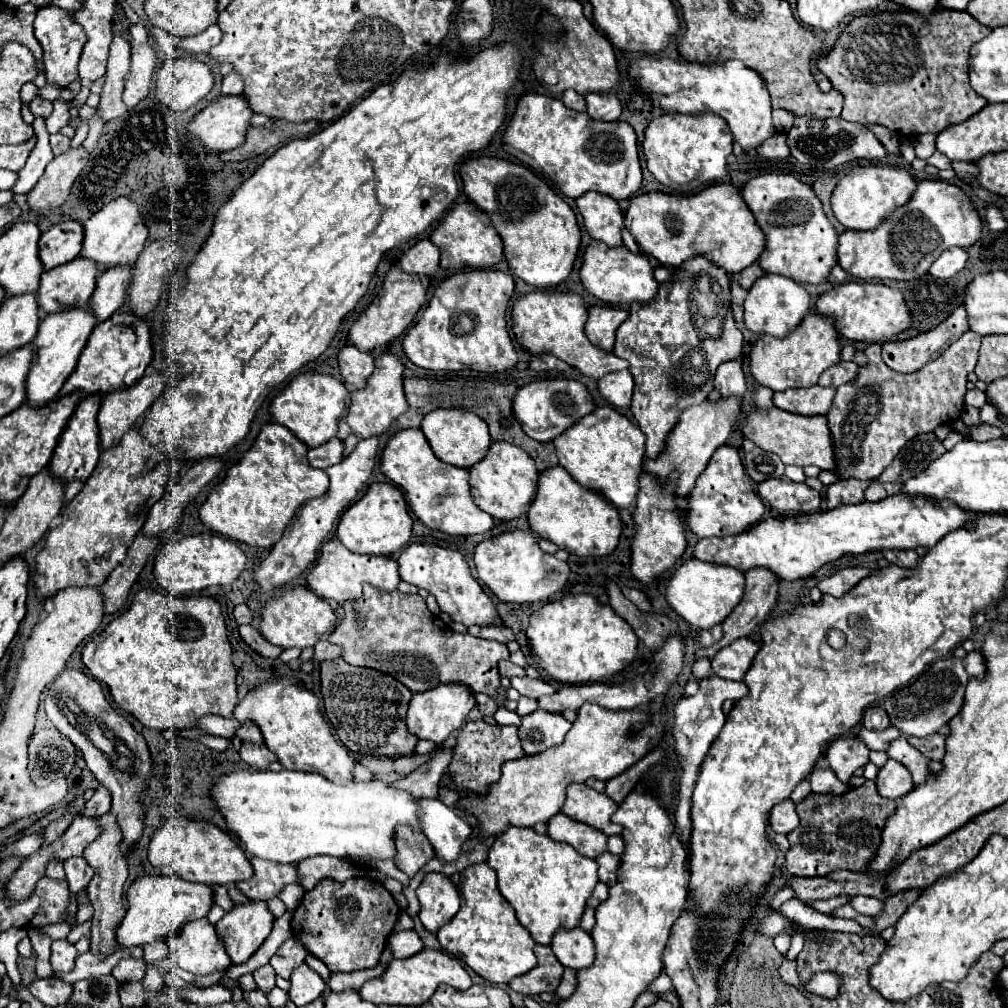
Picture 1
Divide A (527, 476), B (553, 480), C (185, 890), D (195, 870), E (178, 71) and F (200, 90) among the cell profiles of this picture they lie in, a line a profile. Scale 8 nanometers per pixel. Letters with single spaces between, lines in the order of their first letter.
A
B
C
D
E F

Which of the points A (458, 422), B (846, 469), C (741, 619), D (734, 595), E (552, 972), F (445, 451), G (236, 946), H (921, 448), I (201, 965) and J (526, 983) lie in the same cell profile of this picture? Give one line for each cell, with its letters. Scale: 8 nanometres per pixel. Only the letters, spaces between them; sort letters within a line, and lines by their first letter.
A F
B
C
D
E J
G
H
I

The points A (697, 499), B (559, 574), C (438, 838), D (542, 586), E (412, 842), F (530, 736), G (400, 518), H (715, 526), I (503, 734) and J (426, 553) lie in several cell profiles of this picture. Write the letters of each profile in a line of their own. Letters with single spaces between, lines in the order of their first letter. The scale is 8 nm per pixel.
A H
B D
C
E
F
G
I
J

